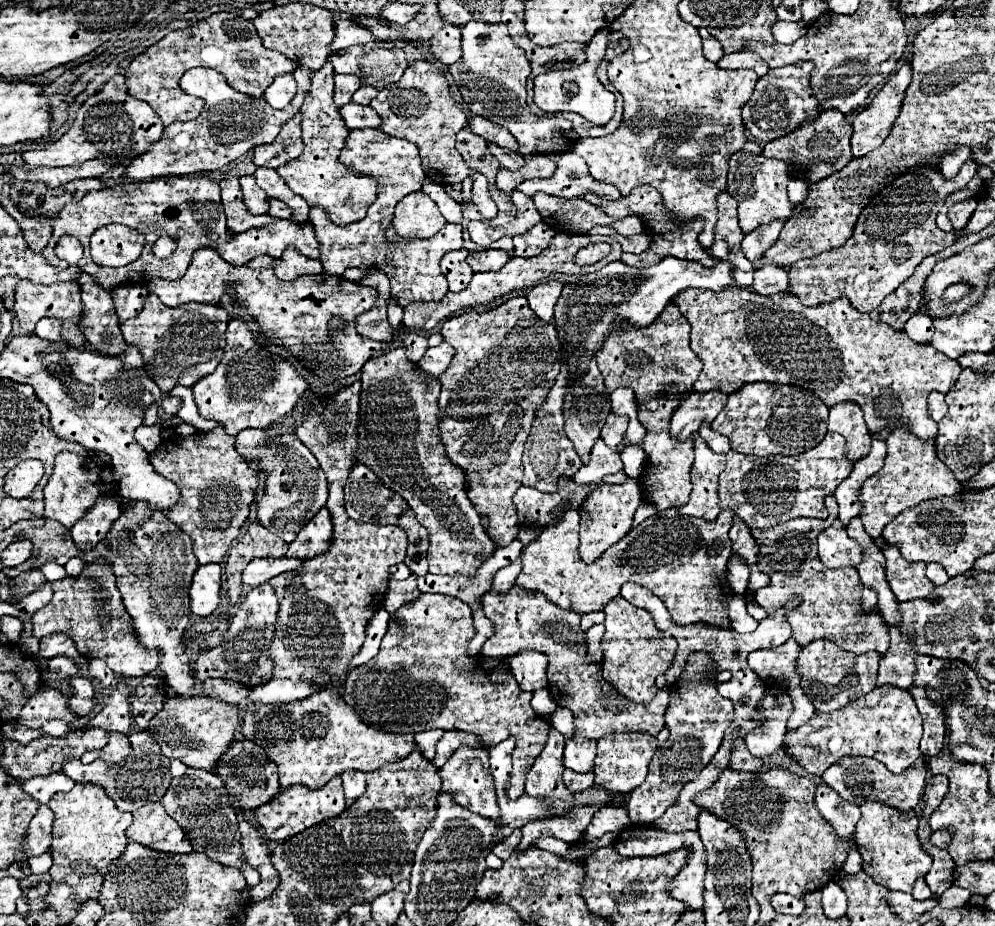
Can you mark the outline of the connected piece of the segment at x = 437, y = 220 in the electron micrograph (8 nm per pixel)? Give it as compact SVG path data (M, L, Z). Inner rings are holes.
M422 190L402 198L396 206L394 228L404 238L430 238L446 224L436 202Z

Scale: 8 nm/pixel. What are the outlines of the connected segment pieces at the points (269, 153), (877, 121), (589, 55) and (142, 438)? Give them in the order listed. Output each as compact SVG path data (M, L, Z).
M296 114L292 120L288 120L276 140L272 144L264 144L254 150L252 162L256 166L266 166L266 168L278 168L286 164L288 160L294 160L300 156L302 148L302 138L300 138L300 114Z
M904 64L896 72L896 76L890 76L890 80L880 88L872 104L856 114L852 124L854 134L850 140L856 158L862 158L874 148L878 148L890 134L892 124L900 114L900 104L910 84L910 74L912 74L912 66Z
M600 30L586 48L586 60L592 60L592 64L600 64L604 58L606 46L608 46L608 32Z
M140 426L136 430L136 442L146 450L146 452L154 452L158 446L158 438L160 438L160 428L156 426Z

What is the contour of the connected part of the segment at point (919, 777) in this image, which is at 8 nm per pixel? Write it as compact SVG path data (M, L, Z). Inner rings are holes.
M846 756L846 758L838 760L836 764L832 764L822 774L822 780L832 790L836 790L844 800L848 800L856 806L862 806L864 802L874 800L874 802L882 802L882 804L898 808L898 810L912 810L918 804L918 800L924 792L924 786L926 786L926 762L924 762L924 758L918 758L912 764L912 768L908 768L896 776L896 774L888 772L888 768L884 768L884 764L880 764L874 758Z

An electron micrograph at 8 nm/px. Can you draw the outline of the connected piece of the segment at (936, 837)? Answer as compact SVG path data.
M944 828L944 830L936 830L930 834L930 844L936 848L948 848L948 844L952 842L952 830Z

